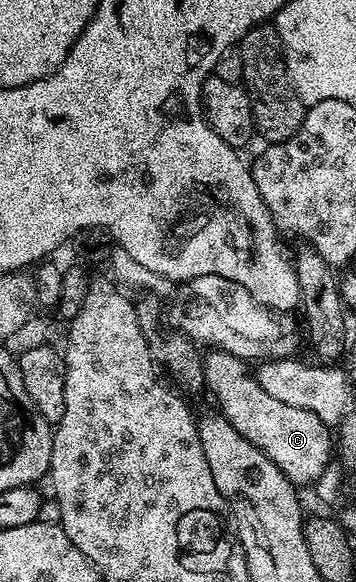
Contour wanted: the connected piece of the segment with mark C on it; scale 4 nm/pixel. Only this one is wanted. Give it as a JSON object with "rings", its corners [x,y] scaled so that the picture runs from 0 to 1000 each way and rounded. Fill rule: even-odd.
{"rings":[[[587,601],[570,612],[573,663],[607,679],[615,711],[736,775],[823,833],[896,832],[913,821],[921,794],[938,789],[938,747],[916,729],[860,703],[826,703],[758,682],[722,656],[699,625],[646,605]],[[587,608],[587,610],[581,610]],[[699,631],[699,637],[697,637]]]}

